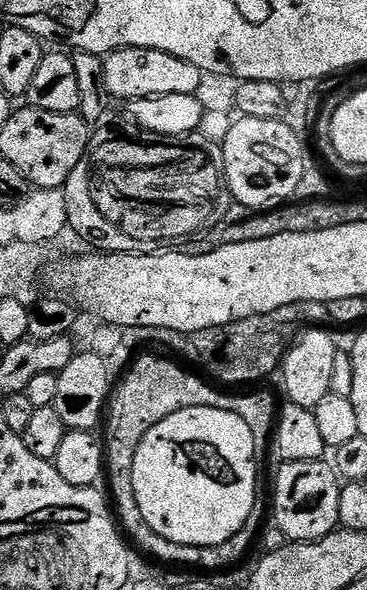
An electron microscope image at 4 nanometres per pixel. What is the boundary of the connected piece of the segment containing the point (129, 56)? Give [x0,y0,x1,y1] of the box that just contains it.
[103,48,202,100]

